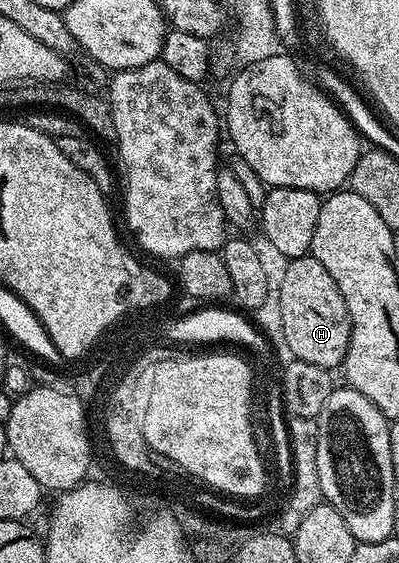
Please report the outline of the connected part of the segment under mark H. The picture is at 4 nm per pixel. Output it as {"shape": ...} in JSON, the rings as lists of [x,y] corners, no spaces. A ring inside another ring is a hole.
{"shape":[[[311,255],[294,257],[287,262],[280,277],[280,329],[288,344],[289,354],[298,360],[306,360],[331,371],[343,366],[350,343],[350,315],[346,311],[346,299],[338,291],[338,283],[318,259]]]}

